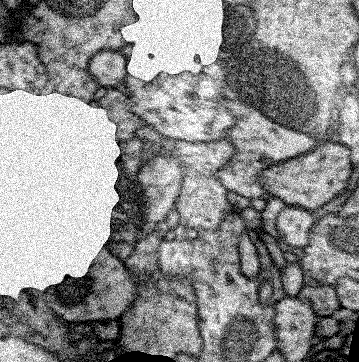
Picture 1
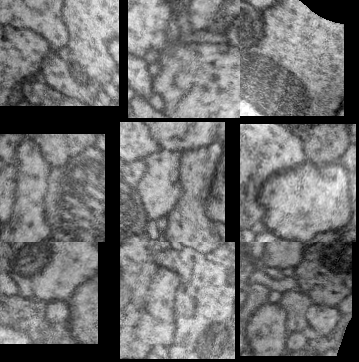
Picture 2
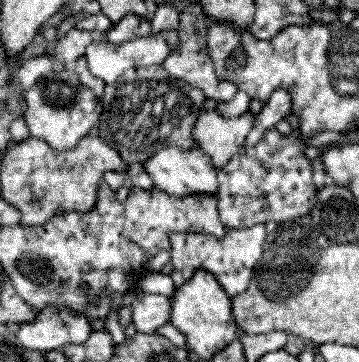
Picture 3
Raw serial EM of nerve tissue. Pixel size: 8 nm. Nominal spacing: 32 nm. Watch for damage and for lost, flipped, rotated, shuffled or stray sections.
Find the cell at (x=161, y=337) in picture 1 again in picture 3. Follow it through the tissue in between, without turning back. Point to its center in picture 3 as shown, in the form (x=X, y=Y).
(x=37, y=182)

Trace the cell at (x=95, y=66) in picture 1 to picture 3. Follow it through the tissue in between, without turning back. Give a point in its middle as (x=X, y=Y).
(x=279, y=105)

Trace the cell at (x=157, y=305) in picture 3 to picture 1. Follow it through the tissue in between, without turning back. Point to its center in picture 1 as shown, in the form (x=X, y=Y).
(x=294, y=226)

